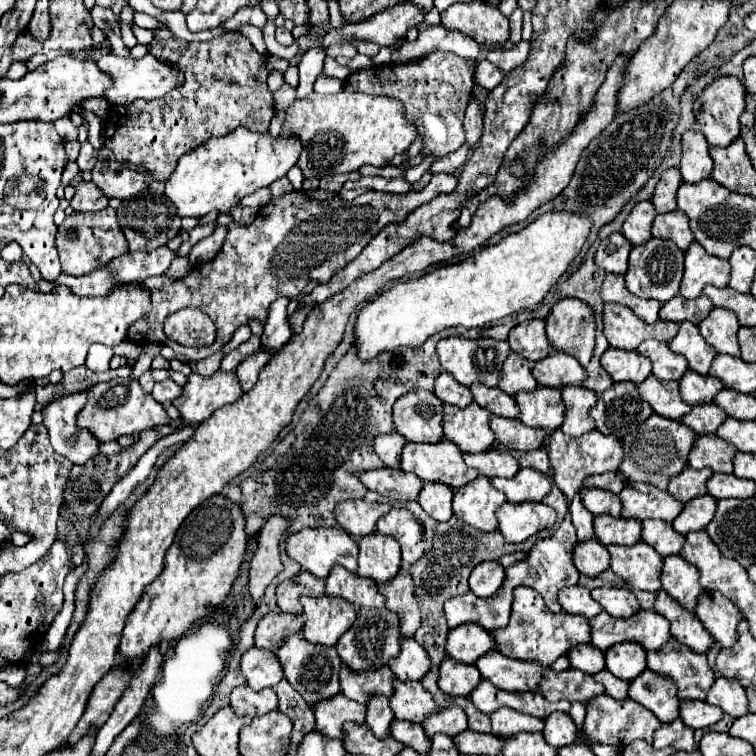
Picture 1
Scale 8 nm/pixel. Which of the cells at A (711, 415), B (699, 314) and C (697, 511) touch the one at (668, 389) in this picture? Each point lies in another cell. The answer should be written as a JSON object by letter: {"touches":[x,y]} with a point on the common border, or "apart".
{"A":{"touches":[685,414]},"B":"apart","C":"apart"}

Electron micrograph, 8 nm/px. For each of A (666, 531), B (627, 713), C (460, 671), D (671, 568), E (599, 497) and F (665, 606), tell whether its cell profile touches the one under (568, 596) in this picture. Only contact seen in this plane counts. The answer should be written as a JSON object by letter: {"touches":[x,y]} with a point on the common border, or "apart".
{"A":"apart","B":"apart","C":"apart","D":"apart","E":"apart","F":"apart"}

